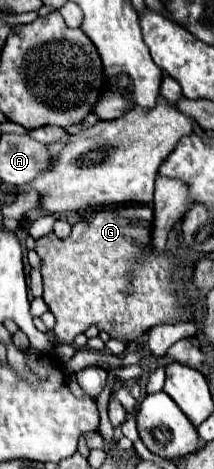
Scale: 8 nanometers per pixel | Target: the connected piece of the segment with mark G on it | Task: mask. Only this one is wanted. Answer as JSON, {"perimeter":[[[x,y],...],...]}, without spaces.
{"perimeter":[[[116,206],[108,210],[84,212],[82,220],[72,226],[72,234],[66,240],[56,238],[56,234],[48,234],[36,240],[36,252],[42,260],[44,302],[56,316],[54,344],[70,344],[92,324],[108,332],[110,338],[134,342],[158,324],[176,324],[184,320],[186,308],[178,302],[176,284],[172,280],[172,272],[176,270],[178,262],[168,252],[152,256],[152,222],[152,206]]]}

